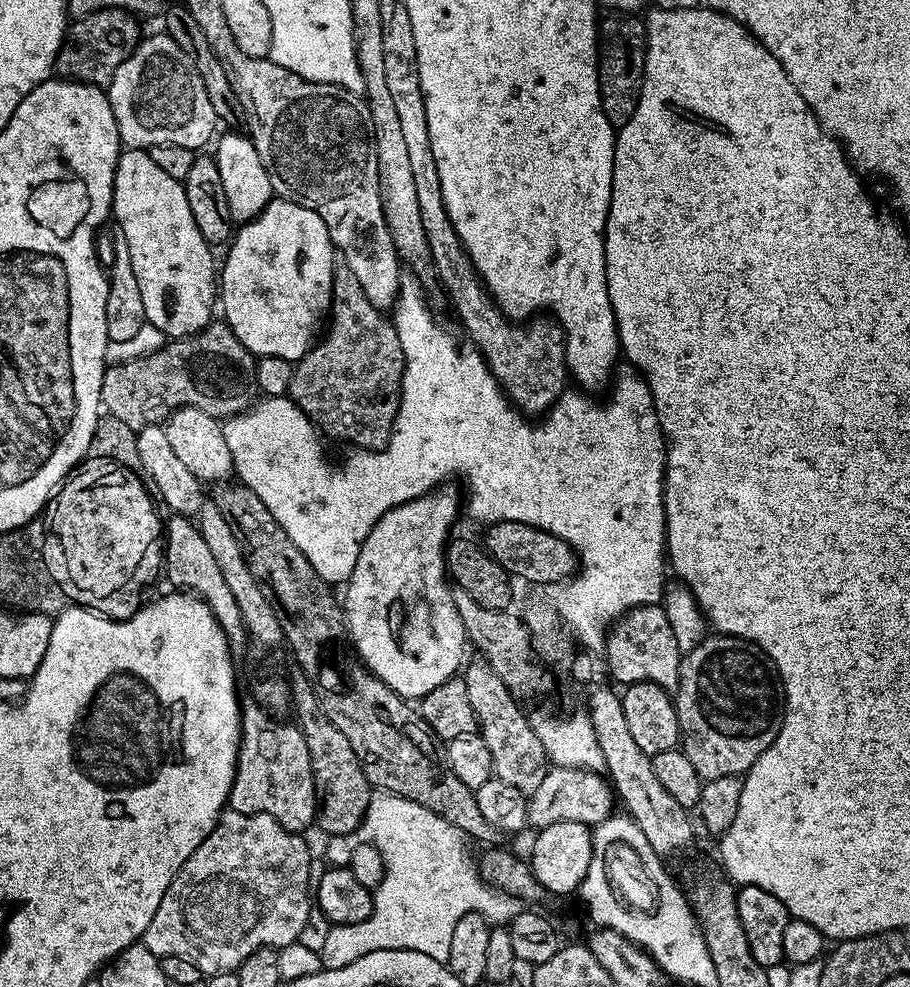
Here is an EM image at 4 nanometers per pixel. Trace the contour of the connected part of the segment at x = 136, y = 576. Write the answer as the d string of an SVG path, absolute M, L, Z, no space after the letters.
M100 462L92 467L96 468L69 475L48 501L42 516L45 528L42 551L73 605L110 620L128 620L142 607L140 595L162 572L162 516L160 520L156 513L157 501L149 485L143 480L144 485L133 469L111 462Z

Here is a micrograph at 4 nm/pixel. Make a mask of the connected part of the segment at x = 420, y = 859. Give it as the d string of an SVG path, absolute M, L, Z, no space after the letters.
M373 791L370 806L359 831L372 832L370 843L382 854L384 877L374 890L370 918L357 924L338 924L327 929L329 932L325 934L324 941L318 945L324 968L350 966L350 962L358 962L358 958L374 950L387 948L418 950L438 962L447 964L450 958L450 937L454 934L458 918L477 912L488 920L489 925L504 926L522 911L521 901L487 884L480 876L477 857L472 857L472 852L468 849L469 837L465 836L462 830L450 826L450 822L446 822L446 818L442 818L434 810L426 810L426 806L410 802L410 798L402 798L393 792Z

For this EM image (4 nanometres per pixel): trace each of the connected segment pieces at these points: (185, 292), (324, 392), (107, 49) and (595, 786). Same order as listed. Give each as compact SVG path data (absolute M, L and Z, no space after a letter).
M128 148L121 151L118 162L116 163L116 177L114 178L114 186L112 187L112 211L111 215L116 216L116 220L120 223L118 228L119 235L126 238L126 246L130 246L130 262L134 266L134 274L138 278L138 290L142 290L142 310L147 323L152 324L161 332L165 338L179 338L181 336L193 336L198 334L208 324L213 323L212 307L218 304L218 264L212 261L213 249L206 242L206 238L202 238L202 234L198 234L198 225L194 222L194 214L190 214L190 202L186 202L186 190L183 183L174 178L170 178L170 174L164 173L154 162L154 158L150 158L147 150L142 148Z
M343 262L337 263L332 270L332 306L330 309L330 324L332 320L332 329L328 333L325 331L322 339L313 344L312 349L301 360L295 361L292 369L292 386L290 389L292 401L312 419L312 423L316 425L317 429L325 437L337 436L338 439L345 440L348 444L356 444L352 446L360 450L379 450L388 445L388 439L392 437L392 423L396 421L396 415L400 409L400 387L402 386L402 374L404 373L402 342L398 342L395 323L389 317L387 320L384 316L387 315L381 309L376 308L374 302L370 302L370 298L366 298L362 285L359 284L358 277L350 270L350 266L346 266Z
M103 8L88 16L73 19L64 34L64 45L56 56L55 71L61 77L80 81L81 84L107 86L114 70L126 62L142 39L141 21L123 8Z
M553 765L549 767L546 777L542 778L541 785L529 795L528 822L536 830L562 821L597 826L609 816L612 800L614 804L613 789L601 773L593 769Z

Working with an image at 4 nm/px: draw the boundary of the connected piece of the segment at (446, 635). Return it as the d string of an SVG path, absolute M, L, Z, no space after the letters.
M437 486L417 500L399 504L382 514L366 542L362 542L358 562L343 589L344 596L342 592L346 636L356 643L356 652L361 656L357 657L369 672L409 702L419 701L421 696L430 694L434 686L442 686L442 682L457 675L465 663L466 637L462 618L455 609L450 580L446 575L448 531L456 515L462 512L462 496L448 487L452 486Z

